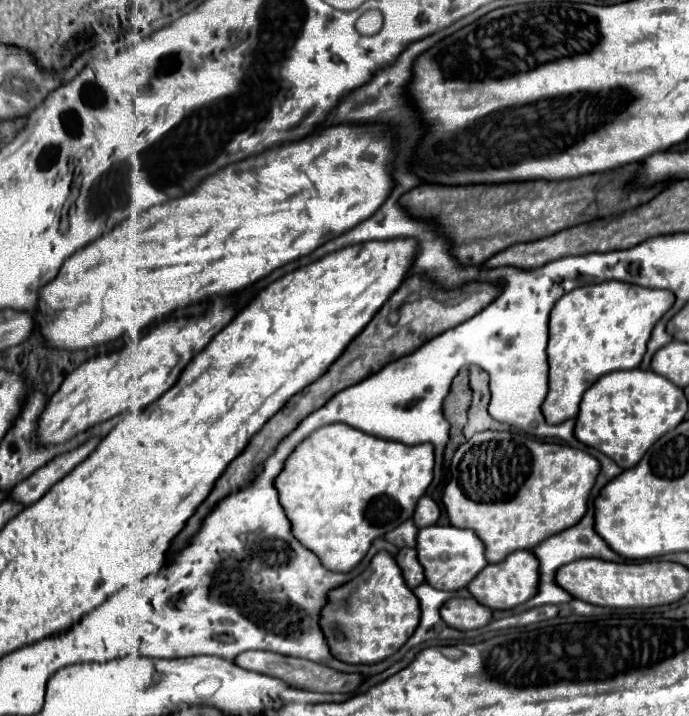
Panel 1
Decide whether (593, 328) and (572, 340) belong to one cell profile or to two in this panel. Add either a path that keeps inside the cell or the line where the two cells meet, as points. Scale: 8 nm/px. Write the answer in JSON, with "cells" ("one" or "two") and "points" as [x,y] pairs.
{"cells":"one","points":[[599,333],[590,344],[572,344]]}

